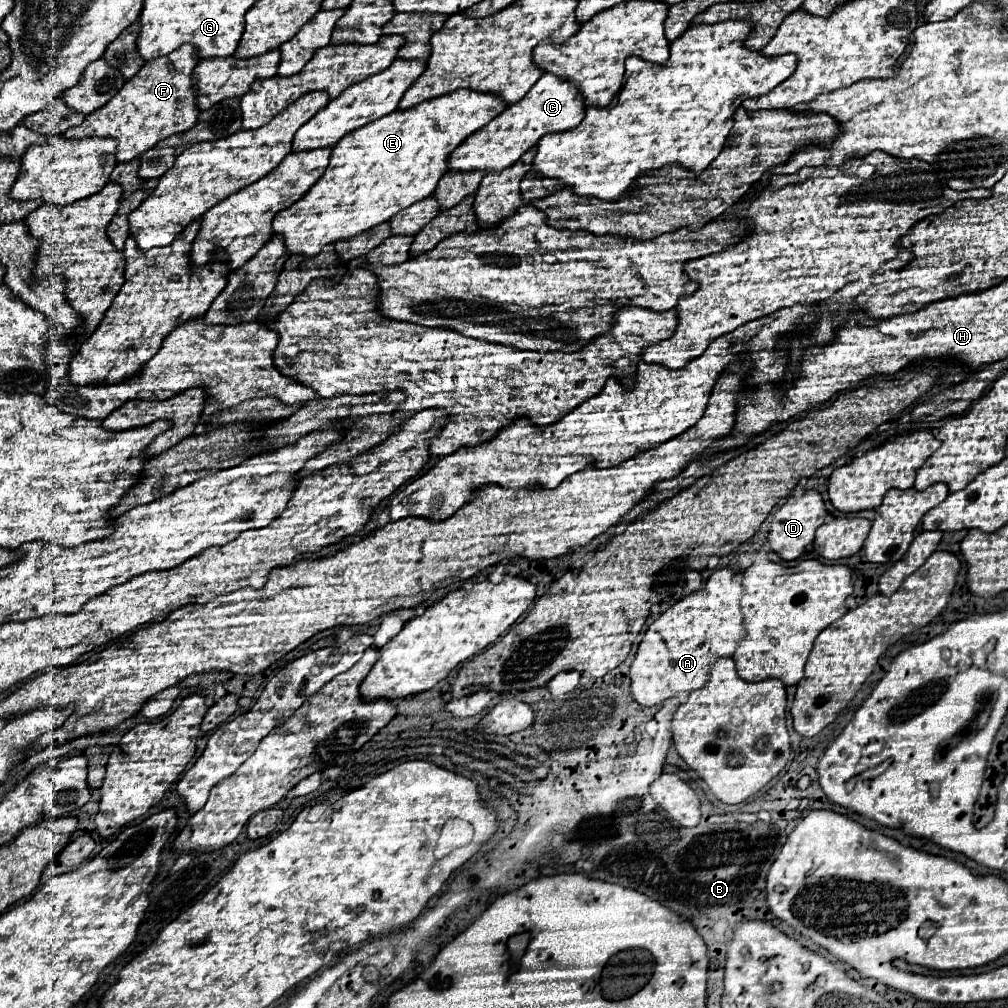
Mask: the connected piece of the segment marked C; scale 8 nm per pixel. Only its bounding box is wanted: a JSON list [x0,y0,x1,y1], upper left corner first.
[448,74,584,172]

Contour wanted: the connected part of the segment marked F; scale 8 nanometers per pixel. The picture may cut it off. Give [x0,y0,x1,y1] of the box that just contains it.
[64,46,200,162]

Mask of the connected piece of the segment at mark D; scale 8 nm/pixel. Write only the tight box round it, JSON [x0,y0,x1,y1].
[768,490,826,560]

